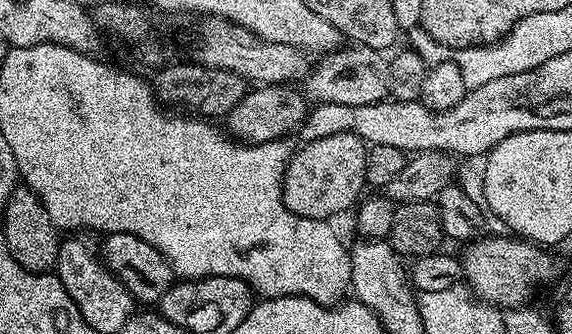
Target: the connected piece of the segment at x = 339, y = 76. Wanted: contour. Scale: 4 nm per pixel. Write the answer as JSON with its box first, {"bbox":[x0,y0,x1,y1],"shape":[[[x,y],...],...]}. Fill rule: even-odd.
{"bbox":[303,46,389,106],"shape":[[[342,46],[312,65],[311,71],[303,81],[303,91],[314,105],[338,104],[339,106],[371,106],[389,96],[389,60],[381,57],[373,46]]]}

